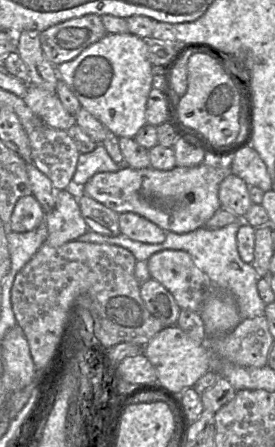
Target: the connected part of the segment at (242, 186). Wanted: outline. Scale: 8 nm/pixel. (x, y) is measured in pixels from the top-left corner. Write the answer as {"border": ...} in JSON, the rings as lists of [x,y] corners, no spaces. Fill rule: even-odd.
{"border":[[[235,174],[228,175],[219,186],[218,197],[221,208],[244,217],[252,206],[248,184]]]}

